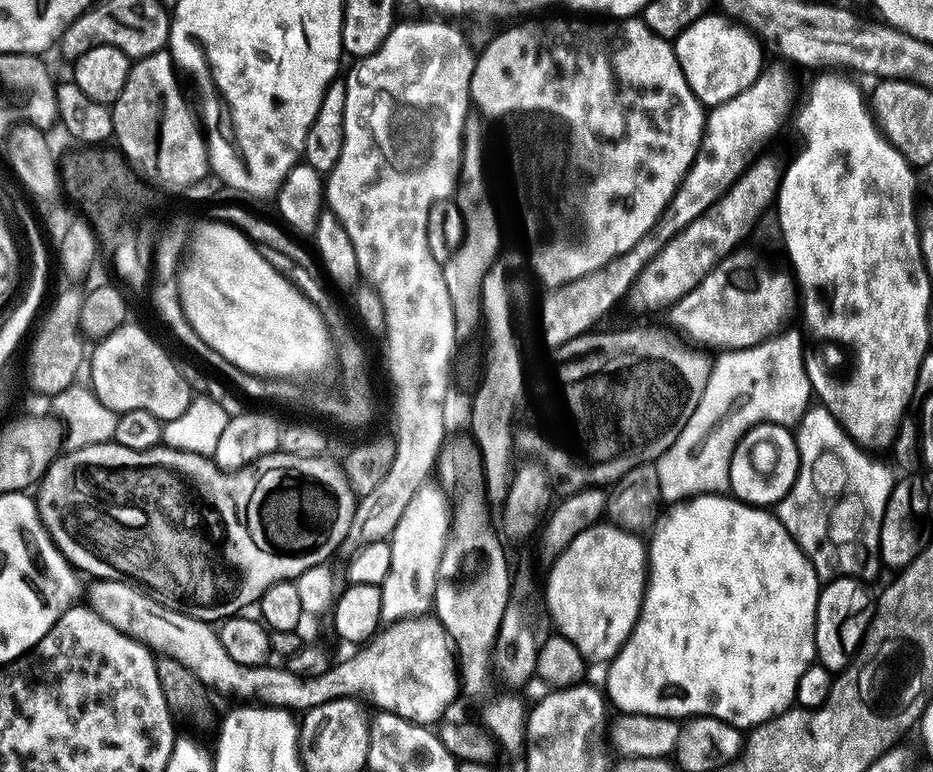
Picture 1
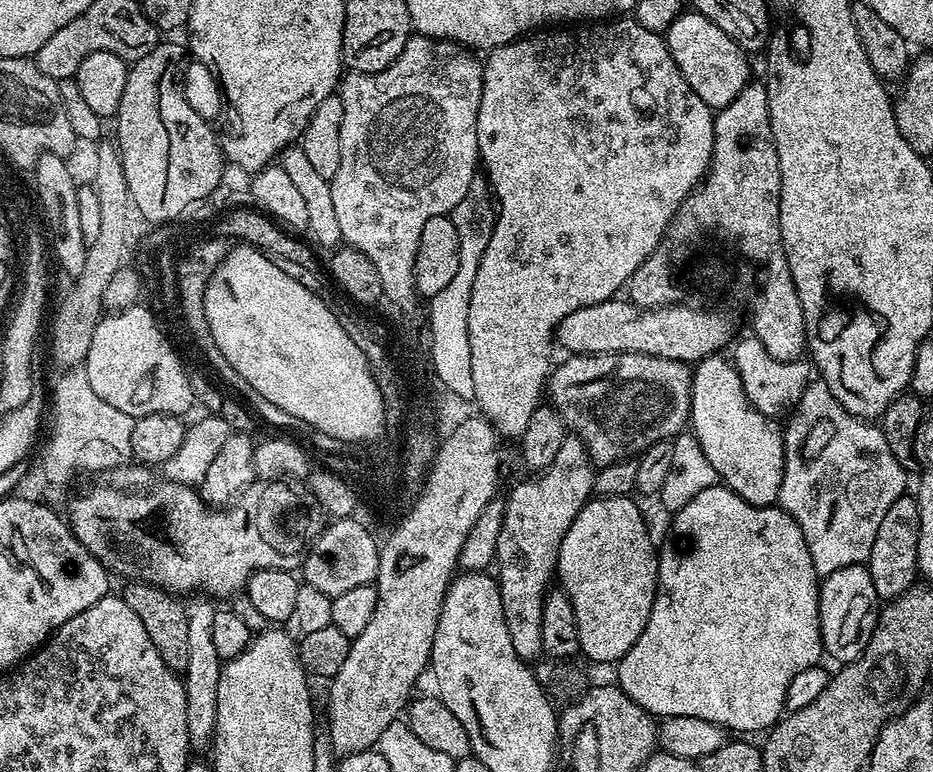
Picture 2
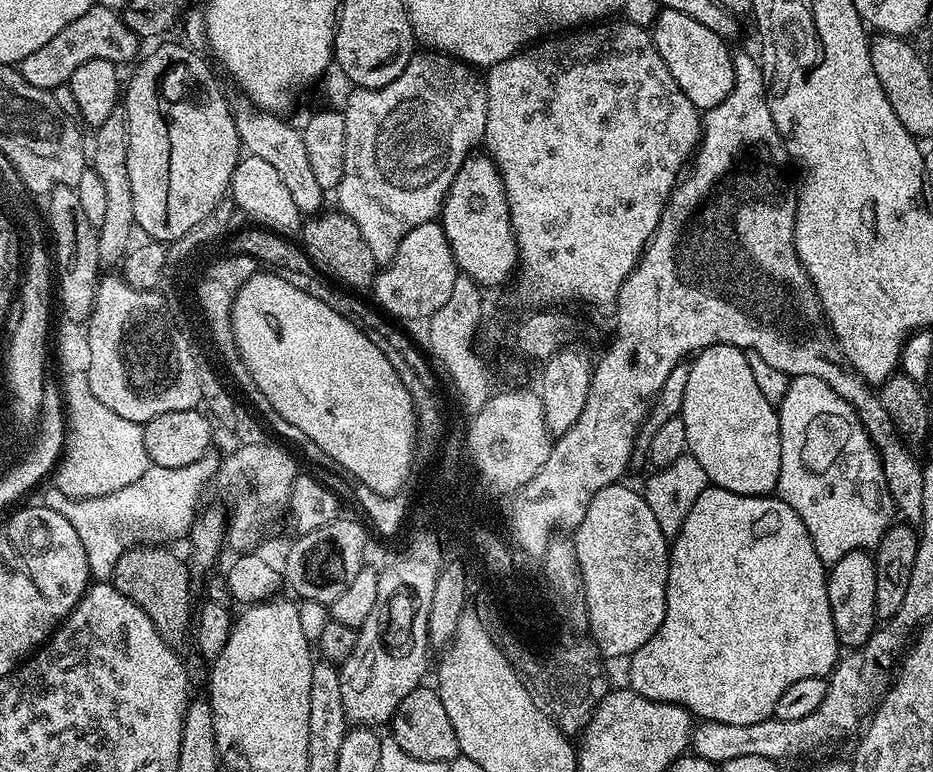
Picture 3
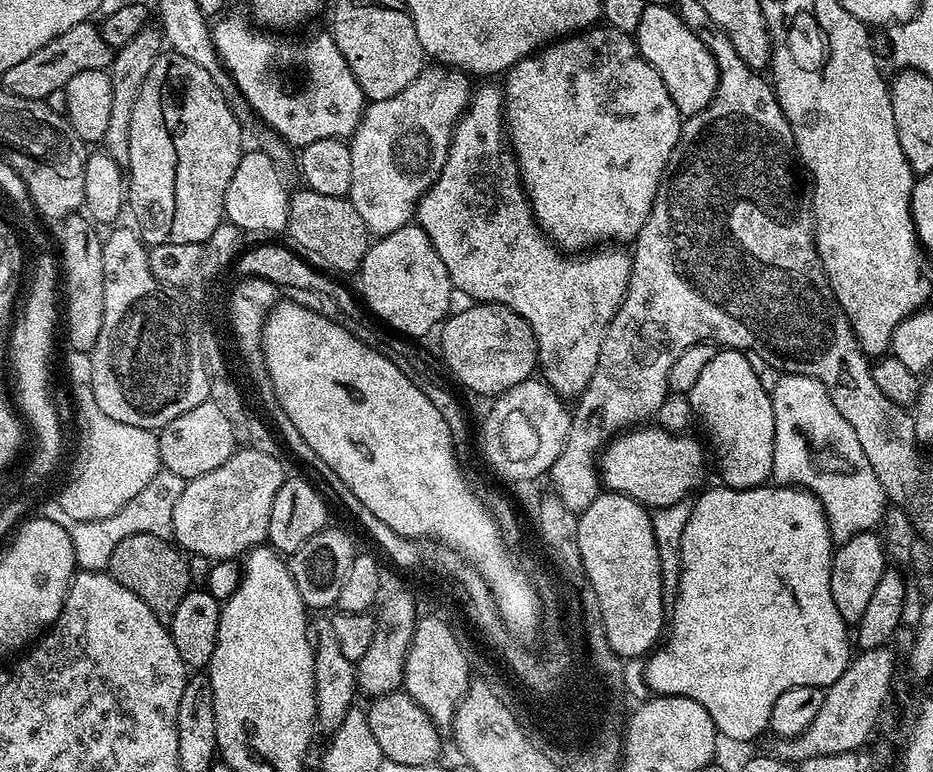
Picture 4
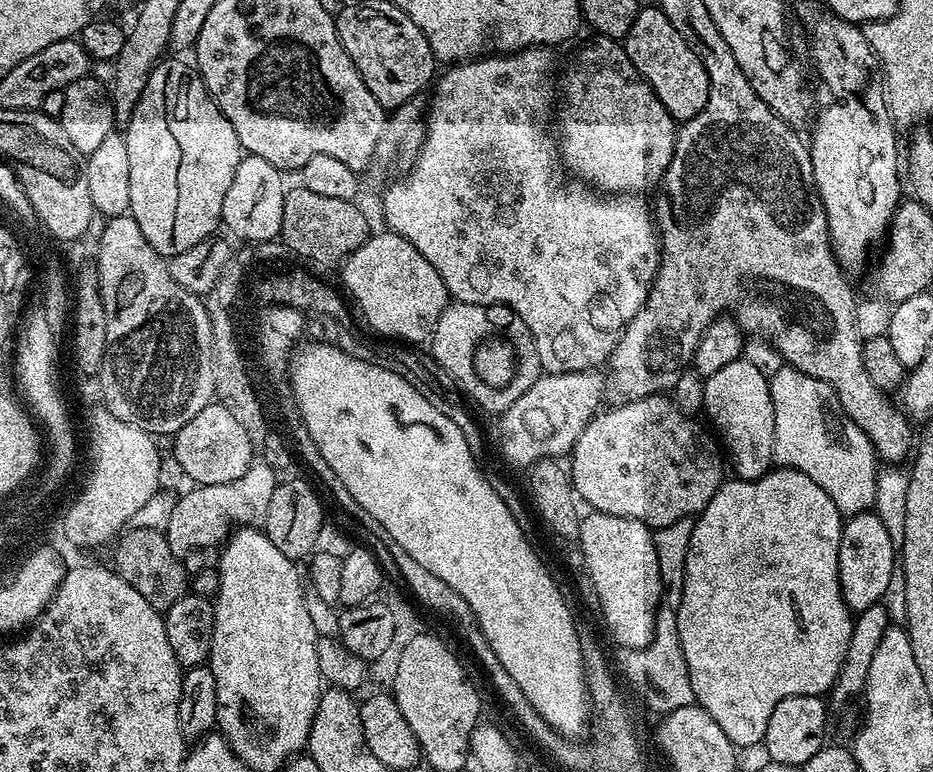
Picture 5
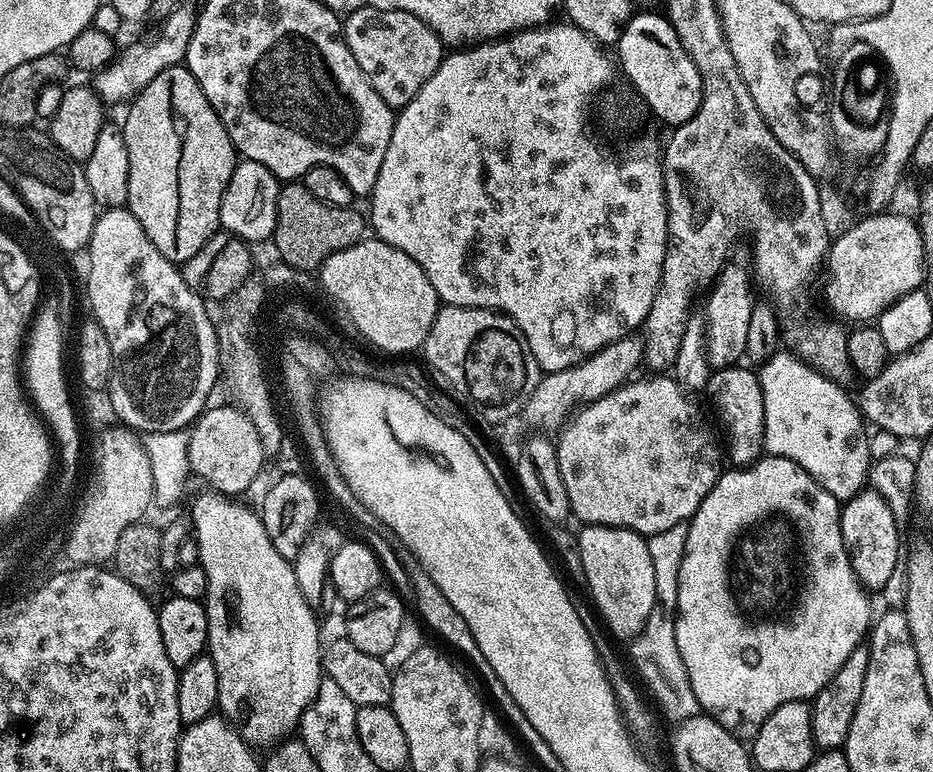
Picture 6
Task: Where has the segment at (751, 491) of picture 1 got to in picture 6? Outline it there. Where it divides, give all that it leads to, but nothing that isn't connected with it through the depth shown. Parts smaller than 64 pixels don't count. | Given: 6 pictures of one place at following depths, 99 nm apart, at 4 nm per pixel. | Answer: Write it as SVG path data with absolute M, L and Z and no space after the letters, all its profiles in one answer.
M742 367L713 371L708 387L728 434L727 438L724 438L727 457L729 454L735 467L747 467L760 458L763 453L765 432L765 404L762 402L759 377L753 369L750 371Z

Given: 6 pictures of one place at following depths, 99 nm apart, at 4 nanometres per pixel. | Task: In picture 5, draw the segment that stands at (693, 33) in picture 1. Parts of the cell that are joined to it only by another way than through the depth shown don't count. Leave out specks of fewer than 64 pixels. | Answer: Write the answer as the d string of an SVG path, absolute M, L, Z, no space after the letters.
M658 6L641 7L634 18L634 26L630 26L627 36L622 41L630 62L638 70L638 74L658 94L662 106L677 122L694 118L706 106L708 101L708 72L700 61L695 48L674 30L670 18Z

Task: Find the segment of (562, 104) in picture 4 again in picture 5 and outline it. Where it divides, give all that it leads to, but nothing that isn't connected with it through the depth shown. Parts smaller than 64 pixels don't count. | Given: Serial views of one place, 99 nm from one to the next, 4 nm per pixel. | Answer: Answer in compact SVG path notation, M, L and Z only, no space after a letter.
M597 35L596 40L589 42L585 48L580 48L576 52L576 57L569 62L564 68L564 73L560 76L560 92L564 95L564 105L560 108L560 140L558 136L558 160L561 165L565 164L570 171L573 172L577 181L583 182L585 185L591 186L593 189L599 190L604 194L644 194L647 188L652 188L661 183L664 178L664 171L670 166L672 161L672 151L676 145L676 133L678 131L677 121L666 110L666 106L662 106L662 102L658 98L658 94L654 94L654 90L650 85L640 77L638 70L634 66L634 62L630 62L630 58L626 54L623 43L618 40L611 40L609 36Z

